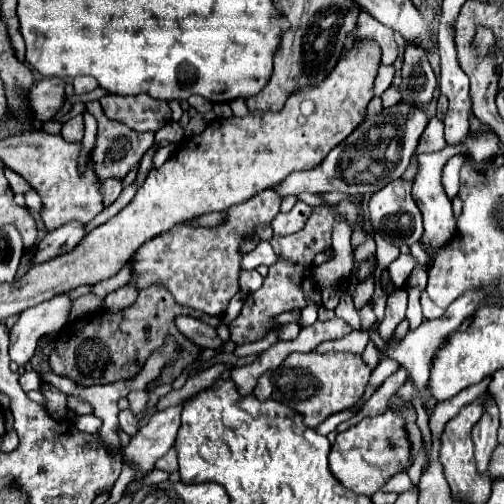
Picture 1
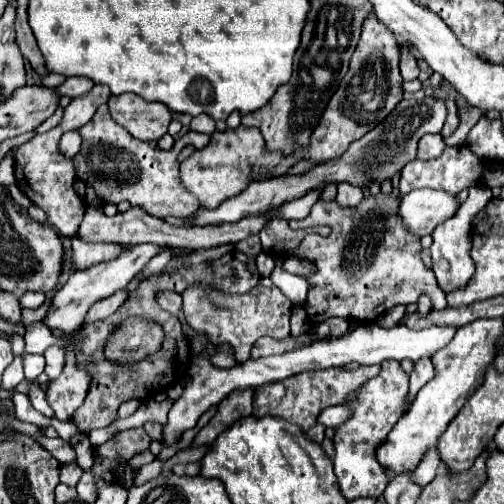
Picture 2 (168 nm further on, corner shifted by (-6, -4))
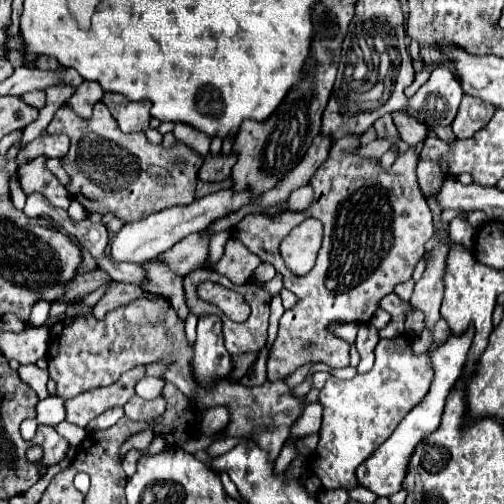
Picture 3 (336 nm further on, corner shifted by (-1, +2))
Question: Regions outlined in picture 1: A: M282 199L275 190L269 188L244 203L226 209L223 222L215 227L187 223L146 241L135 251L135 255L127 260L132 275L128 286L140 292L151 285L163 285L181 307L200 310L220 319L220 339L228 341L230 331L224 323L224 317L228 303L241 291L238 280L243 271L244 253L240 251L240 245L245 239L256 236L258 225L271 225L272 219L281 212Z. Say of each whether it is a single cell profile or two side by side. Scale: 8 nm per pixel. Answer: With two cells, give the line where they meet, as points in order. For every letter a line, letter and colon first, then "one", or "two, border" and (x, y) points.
A: one

